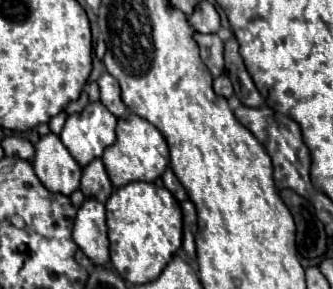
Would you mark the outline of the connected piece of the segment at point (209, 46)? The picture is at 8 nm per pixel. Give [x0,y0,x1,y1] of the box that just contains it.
[195,33,225,77]

